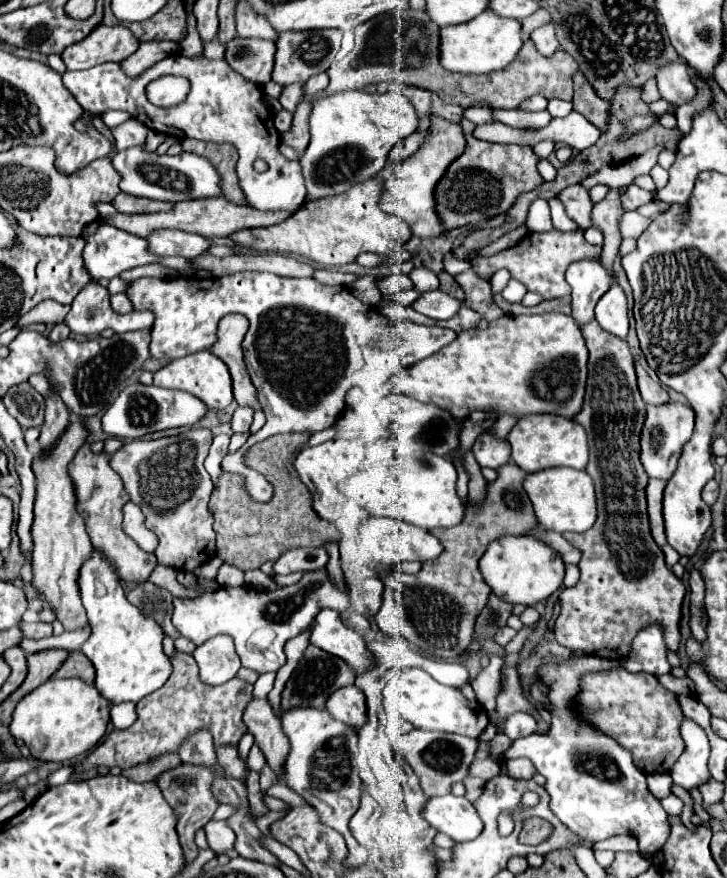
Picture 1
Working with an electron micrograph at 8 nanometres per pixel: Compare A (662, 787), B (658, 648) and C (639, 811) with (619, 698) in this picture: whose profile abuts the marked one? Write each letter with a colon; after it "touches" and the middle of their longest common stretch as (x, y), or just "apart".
A: touches (658, 772)
B: touches (637, 672)
C: touches (599, 728)

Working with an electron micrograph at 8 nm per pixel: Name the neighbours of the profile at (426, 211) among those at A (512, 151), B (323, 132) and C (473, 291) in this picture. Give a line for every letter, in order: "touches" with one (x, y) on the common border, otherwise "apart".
A: touches (444, 174)
B: touches (380, 169)
C: apart

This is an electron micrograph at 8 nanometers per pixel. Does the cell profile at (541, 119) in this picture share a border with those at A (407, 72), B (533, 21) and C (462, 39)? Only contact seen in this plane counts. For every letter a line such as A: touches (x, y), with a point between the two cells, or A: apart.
A: touches (504, 109)
B: apart
C: apart

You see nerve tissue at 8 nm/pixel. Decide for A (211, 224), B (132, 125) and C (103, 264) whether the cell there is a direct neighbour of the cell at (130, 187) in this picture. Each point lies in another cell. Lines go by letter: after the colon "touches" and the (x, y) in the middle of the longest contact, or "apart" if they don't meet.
A: touches (199, 198)
B: touches (129, 147)
C: apart

